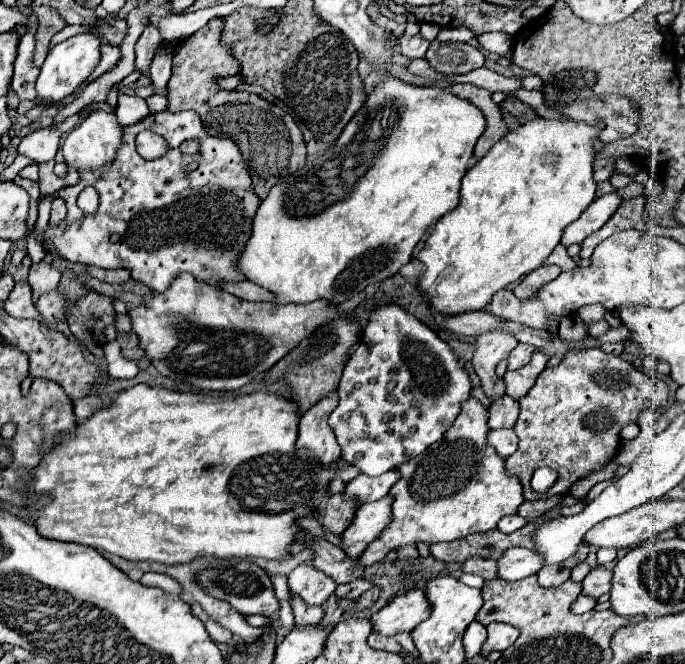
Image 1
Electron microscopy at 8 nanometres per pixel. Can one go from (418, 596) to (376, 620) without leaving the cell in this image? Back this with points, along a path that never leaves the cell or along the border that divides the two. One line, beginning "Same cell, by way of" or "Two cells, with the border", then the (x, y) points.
Same cell, by way of (411, 613), (393, 624)

